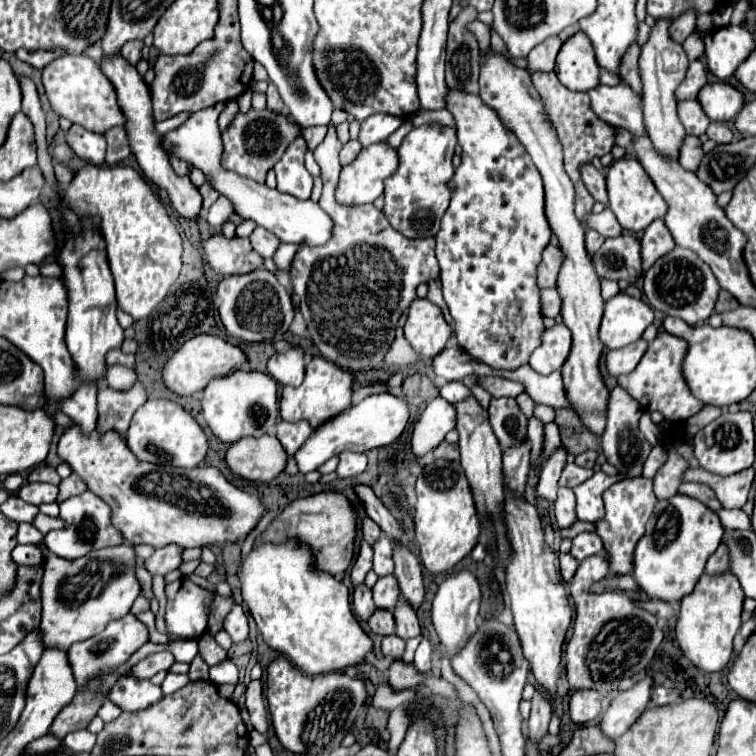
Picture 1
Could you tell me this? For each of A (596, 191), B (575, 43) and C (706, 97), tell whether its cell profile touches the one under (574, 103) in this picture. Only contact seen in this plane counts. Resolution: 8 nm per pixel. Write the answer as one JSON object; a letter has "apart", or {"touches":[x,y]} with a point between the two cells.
{"A":{"touches":[584,182]},"B":{"touches":[566,86]},"C":"apart"}

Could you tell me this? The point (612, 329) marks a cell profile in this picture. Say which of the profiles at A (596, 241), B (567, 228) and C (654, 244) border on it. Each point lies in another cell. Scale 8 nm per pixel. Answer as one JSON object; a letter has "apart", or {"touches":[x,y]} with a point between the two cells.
{"A":"apart","B":{"touches":[599,326]},"C":"apart"}

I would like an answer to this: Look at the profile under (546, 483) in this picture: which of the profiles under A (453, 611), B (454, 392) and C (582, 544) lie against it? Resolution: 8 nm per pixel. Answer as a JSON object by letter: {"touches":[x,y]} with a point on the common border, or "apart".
{"A":"apart","B":"apart","C":"apart"}

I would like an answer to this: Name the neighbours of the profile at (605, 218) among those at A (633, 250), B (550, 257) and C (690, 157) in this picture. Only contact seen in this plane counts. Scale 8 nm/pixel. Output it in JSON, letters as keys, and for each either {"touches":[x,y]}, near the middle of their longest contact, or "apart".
{"A":{"touches":[614,236]},"B":"apart","C":"apart"}

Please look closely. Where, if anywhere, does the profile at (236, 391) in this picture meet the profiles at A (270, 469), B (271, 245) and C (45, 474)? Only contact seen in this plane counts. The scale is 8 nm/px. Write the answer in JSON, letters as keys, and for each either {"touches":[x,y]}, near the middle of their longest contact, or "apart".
{"A":{"touches":[252,437]},"B":"apart","C":"apart"}

